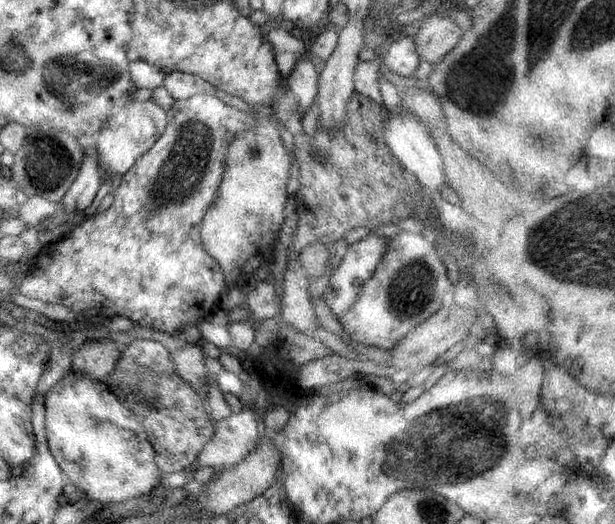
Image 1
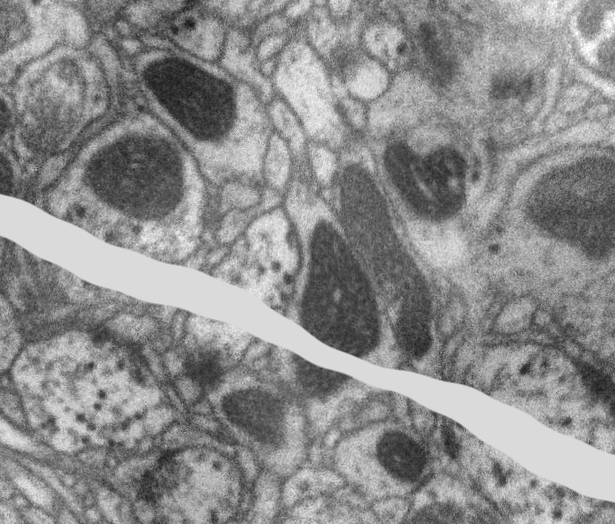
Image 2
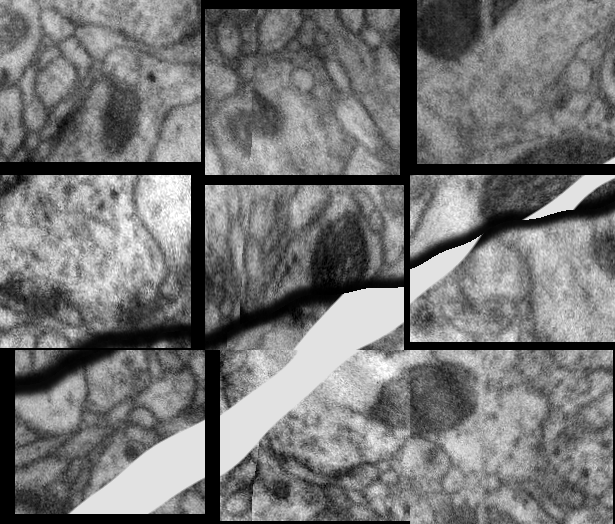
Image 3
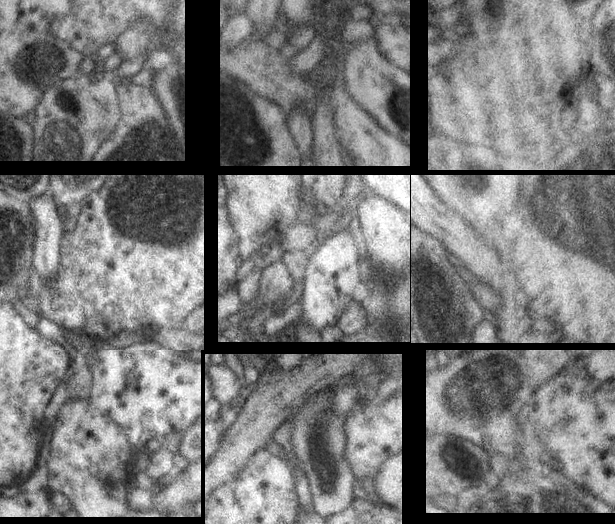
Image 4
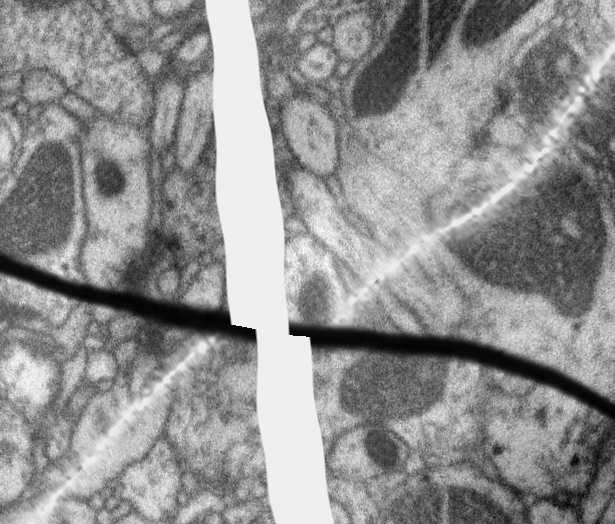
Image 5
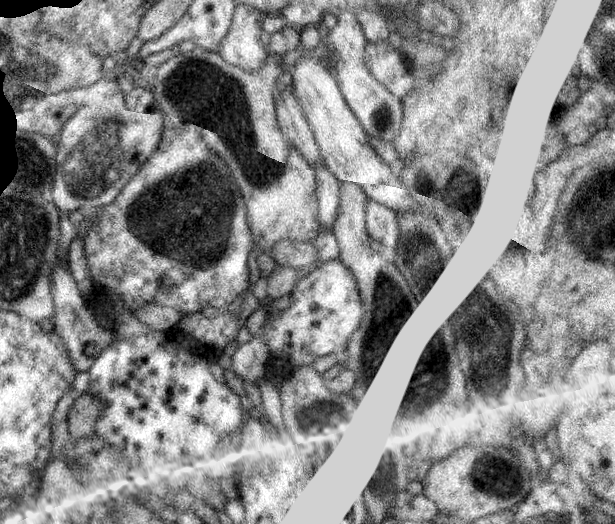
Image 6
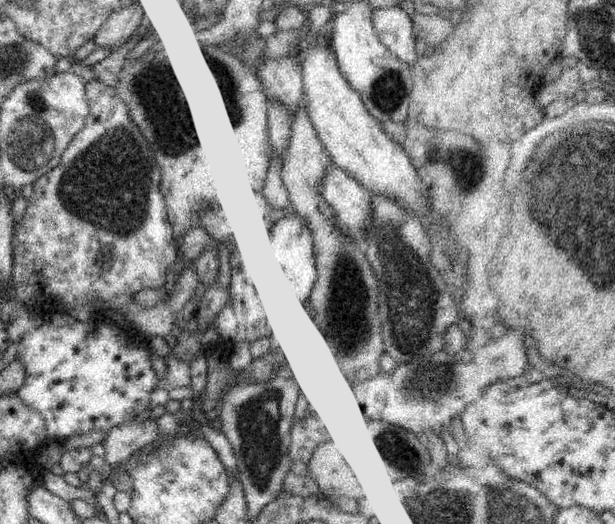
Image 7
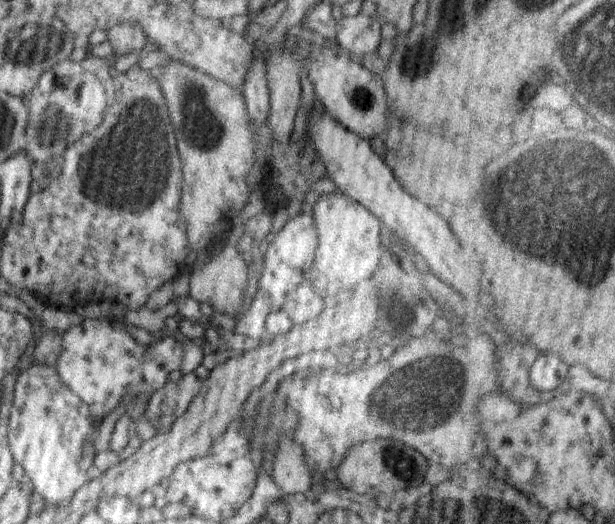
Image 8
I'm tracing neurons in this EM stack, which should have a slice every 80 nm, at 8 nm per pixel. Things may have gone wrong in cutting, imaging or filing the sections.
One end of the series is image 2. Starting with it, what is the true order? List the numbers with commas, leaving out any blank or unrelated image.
2, 6, 7, 4, 8, 5, 1, 3

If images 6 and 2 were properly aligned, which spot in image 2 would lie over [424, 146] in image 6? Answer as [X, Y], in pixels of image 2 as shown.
[407, 115]

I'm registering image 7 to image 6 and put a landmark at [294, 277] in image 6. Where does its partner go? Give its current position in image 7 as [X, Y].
[216, 249]

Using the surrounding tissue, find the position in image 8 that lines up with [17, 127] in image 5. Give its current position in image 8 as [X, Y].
[107, 78]

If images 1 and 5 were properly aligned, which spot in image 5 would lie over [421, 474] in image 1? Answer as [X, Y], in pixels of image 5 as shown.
[374, 410]

